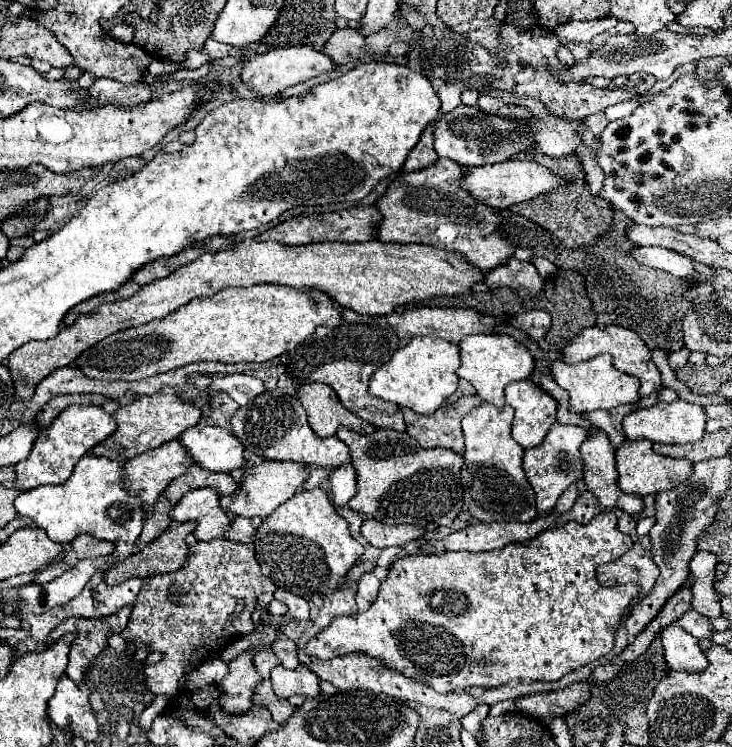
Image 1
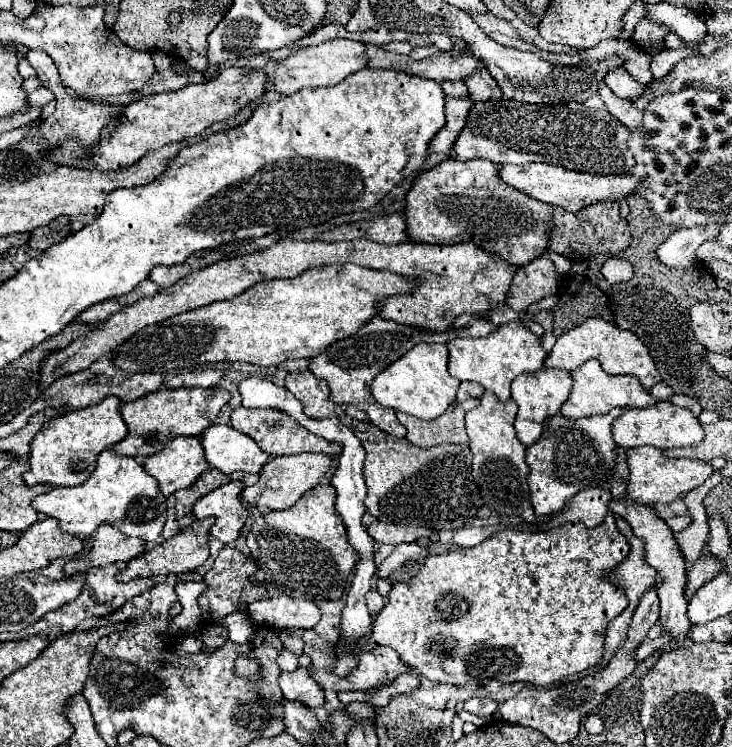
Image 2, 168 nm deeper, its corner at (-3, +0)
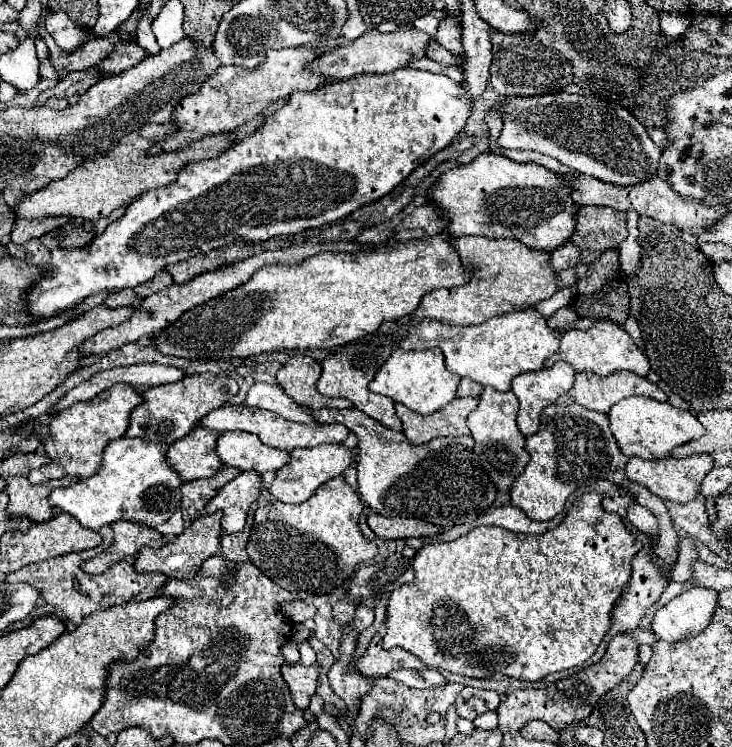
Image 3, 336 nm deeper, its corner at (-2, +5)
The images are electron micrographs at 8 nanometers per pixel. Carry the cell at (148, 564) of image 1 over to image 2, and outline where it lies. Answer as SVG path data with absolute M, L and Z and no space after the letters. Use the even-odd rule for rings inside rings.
M206 518L206 520L194 520L186 530L182 530L180 534L168 538L166 542L162 542L160 546L156 546L150 552L140 554L138 558L130 560L128 566L118 574L120 582L130 582L134 578L150 578L150 576L168 576L168 574L184 574L190 570L196 570L198 566L202 566L208 556L210 556L210 546L208 546L208 534L210 534L210 526L214 526L214 520Z

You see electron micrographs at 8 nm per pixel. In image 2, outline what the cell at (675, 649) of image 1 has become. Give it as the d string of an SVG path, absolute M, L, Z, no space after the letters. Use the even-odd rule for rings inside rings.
M612 500L610 502L610 510L618 516L622 516L630 526L632 526L632 532L644 542L644 562L648 566L652 566L660 580L656 584L656 590L658 590L658 598L660 598L660 618L662 618L662 628L668 630L672 634L672 642L666 646L666 650L674 650L678 648L684 640L686 640L686 634L690 630L690 622L686 618L686 606L688 606L688 600L686 600L686 594L684 594L684 586L686 586L686 562L680 554L680 548L674 540L674 534L672 530L668 528L668 524L658 518L654 514L654 510L650 510L648 506L640 506L640 504L626 504L624 500Z

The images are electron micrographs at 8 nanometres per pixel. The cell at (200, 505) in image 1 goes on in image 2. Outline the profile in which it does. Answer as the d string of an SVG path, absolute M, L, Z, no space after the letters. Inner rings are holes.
M240 480L228 482L228 484L220 486L218 490L206 494L204 498L200 498L194 504L192 514L198 520L208 518L208 516L216 518L216 524L210 528L210 534L224 544L238 538L238 534L248 518L248 510L242 504L242 496L240 496L242 488L244 488L244 482L240 482Z

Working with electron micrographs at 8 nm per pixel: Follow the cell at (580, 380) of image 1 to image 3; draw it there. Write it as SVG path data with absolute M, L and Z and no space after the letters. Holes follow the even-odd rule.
M593 371L577 373L573 389L559 399L559 403L579 403L587 409L609 413L609 409L625 397L645 395L655 401L667 401L667 395L645 377L629 371L619 371L607 377L599 377Z

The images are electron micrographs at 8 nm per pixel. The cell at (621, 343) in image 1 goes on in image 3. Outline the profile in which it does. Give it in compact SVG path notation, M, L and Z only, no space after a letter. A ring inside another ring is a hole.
M609 319L595 321L595 325L587 331L577 331L577 329L567 331L561 337L559 351L553 355L553 359L555 361L567 361L575 371L589 369L589 371L593 371L597 375L603 375L603 377L609 375L609 373L621 371L621 369L633 371L641 377L647 377L649 371L651 371L645 353L635 345L631 335L625 329L621 329L619 325L615 325L613 321L609 321Z

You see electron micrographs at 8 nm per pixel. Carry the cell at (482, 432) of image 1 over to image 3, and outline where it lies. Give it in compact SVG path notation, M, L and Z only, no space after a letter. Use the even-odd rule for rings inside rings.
M485 387L485 391L479 395L477 409L471 411L467 417L467 427L471 429L471 437L475 439L475 453L479 457L479 463L489 479L495 483L499 493L509 493L511 485L523 473L529 461L529 453L525 451L525 437L515 425L517 409L519 401L511 391L499 393L493 387Z

